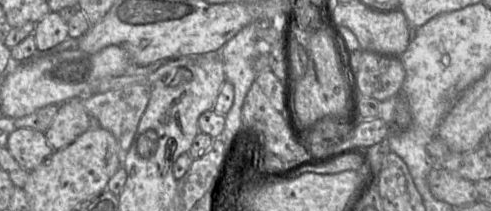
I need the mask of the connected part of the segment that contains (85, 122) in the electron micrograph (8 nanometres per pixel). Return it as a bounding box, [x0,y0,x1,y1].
[45,99,89,151]

